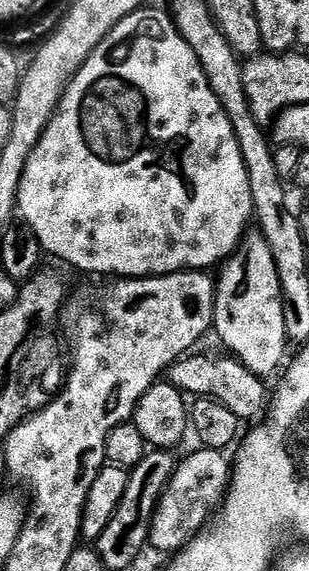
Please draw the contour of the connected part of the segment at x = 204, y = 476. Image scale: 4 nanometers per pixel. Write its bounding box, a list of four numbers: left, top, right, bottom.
[149,448,232,552]

